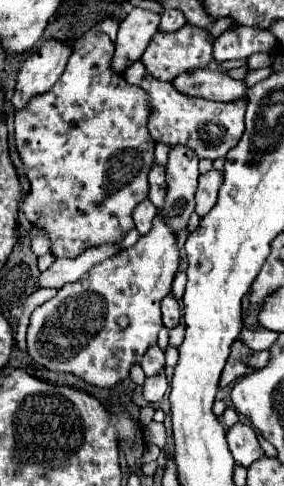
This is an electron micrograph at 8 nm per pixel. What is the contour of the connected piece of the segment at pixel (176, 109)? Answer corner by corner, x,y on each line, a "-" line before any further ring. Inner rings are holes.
133,61
125,69
125,79
133,85
145,87
145,91
151,97
151,117
149,117
149,133
159,143
173,145
187,145
197,151
199,159
217,159
225,157
225,153
237,145
241,139
241,133
245,129
243,117
245,117
245,101
233,101
233,103
217,103
203,97
191,97
181,93
171,81
155,79
147,67
141,61

